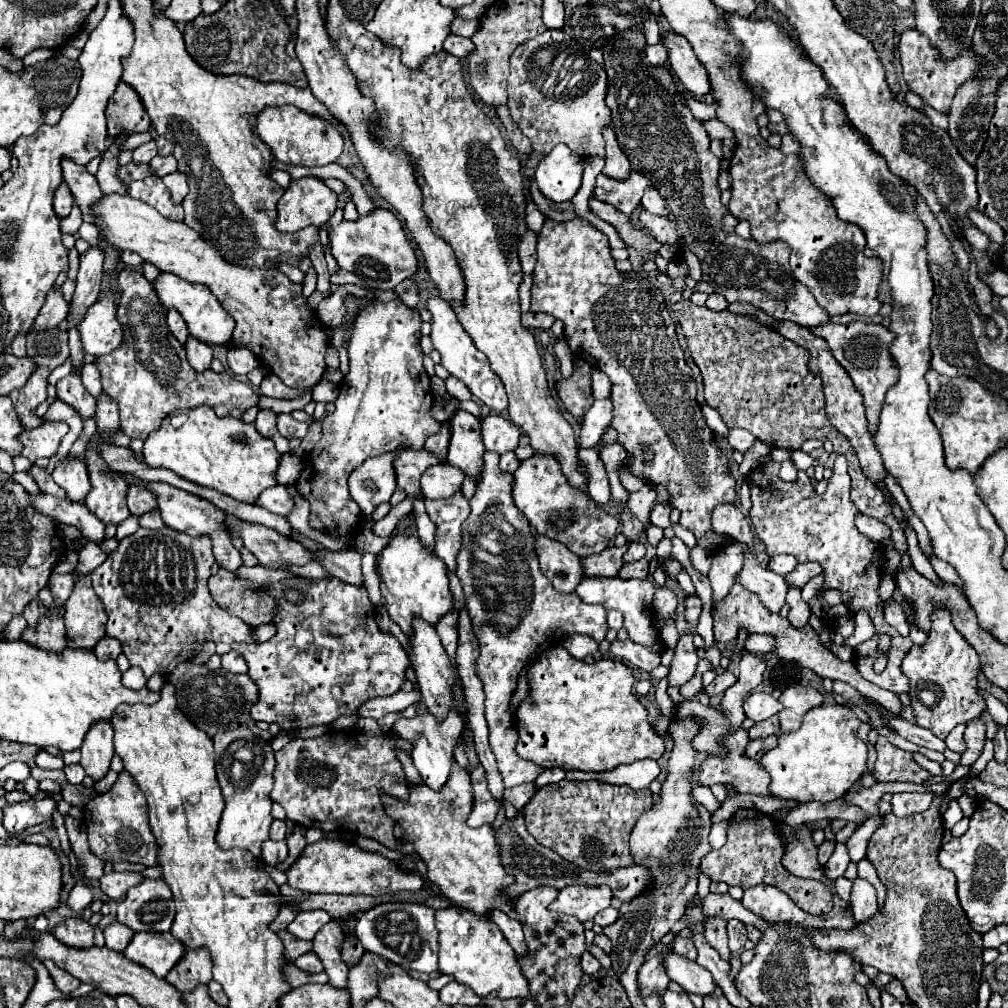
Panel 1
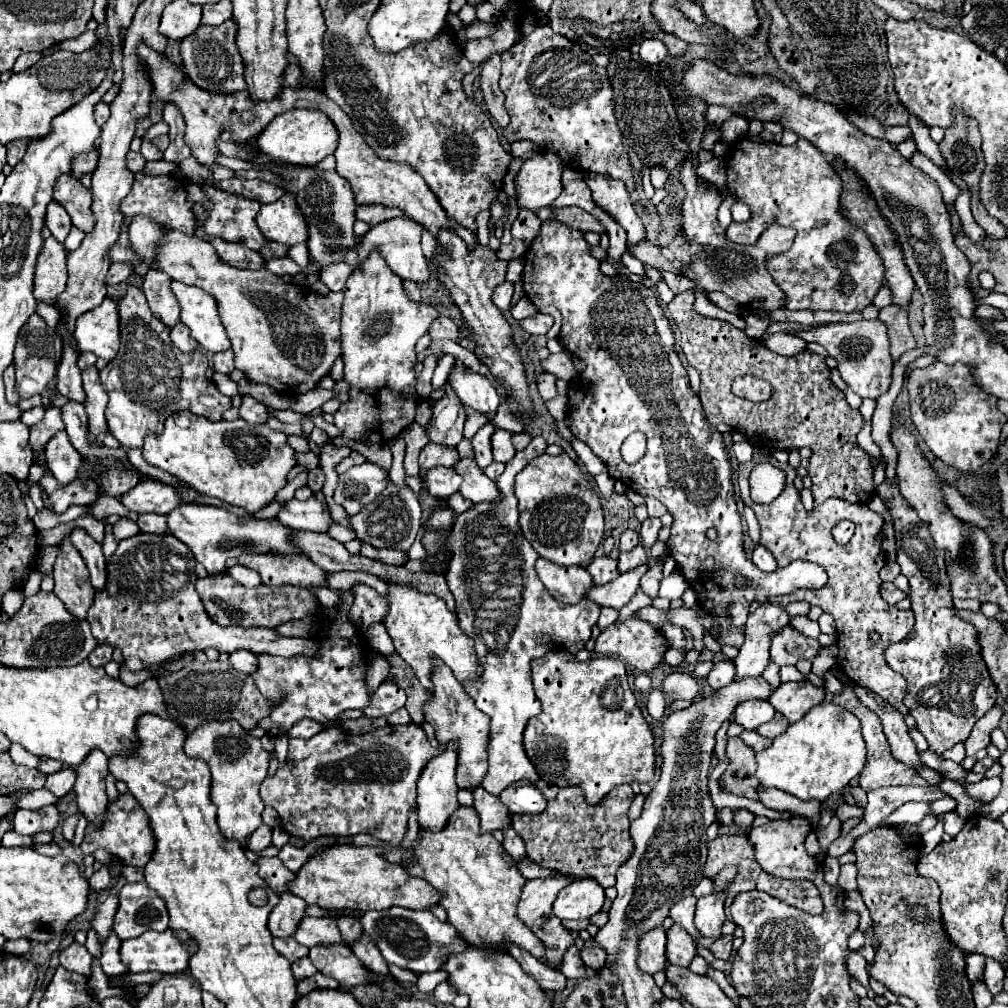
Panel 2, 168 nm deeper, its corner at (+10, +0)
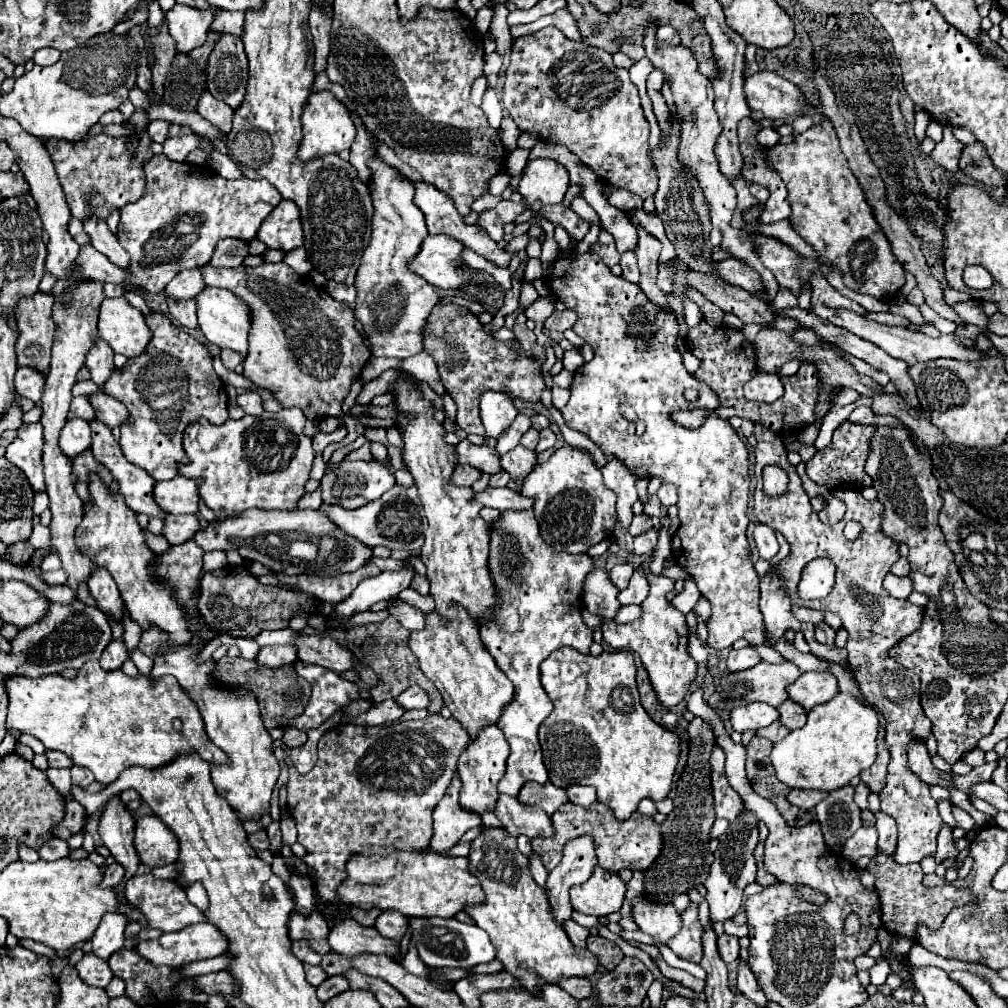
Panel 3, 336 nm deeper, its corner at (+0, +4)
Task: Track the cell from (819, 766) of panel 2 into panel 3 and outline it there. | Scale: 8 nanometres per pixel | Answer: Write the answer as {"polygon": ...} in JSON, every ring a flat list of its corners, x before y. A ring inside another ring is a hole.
{"polygon":[[837,694,833,700,809,710,807,724,789,732,771,752,777,778,791,788,825,790,843,788,875,762,877,754,877,712,863,706,851,694]]}

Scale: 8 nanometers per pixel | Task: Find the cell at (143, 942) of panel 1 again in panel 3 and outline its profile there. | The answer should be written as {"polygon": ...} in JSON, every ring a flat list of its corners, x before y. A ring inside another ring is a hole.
{"polygon":[[193,924,193,926,187,926,179,932,171,932,171,934,163,934,161,938,157,940,145,940,145,942,139,942,137,948,135,948,147,962,155,964,155,966,173,966,173,968,179,968,179,966,185,966,185,964,191,964,191,962,197,962,197,960,207,960,207,958,215,958,219,954,225,954,227,952,227,940,223,940,223,932,219,932,219,928,215,928,213,924]]}

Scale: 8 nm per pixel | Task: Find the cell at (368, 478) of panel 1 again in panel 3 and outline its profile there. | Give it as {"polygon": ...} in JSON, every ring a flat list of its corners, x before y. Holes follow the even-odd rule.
{"polygon":[[343,458,335,470,331,470,331,466,327,466,327,470,321,478,321,498,323,498,323,504,335,504,335,506,341,506,347,510,355,510,355,508,361,508,361,506,377,500,393,486,395,486,395,478,377,460,365,462,365,460,345,460]]}

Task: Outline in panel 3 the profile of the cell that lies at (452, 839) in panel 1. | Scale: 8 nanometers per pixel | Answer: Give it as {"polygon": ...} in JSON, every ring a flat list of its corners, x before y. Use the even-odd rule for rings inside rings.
{"polygon":[[485,828,483,834,471,842,469,868,481,880,487,900,485,900,485,904,471,906,465,912,477,922,479,928,483,928,489,934,493,946,497,948,497,960,503,962,505,970,509,974,513,974,523,984,523,988,527,988,529,992,537,992,539,982,557,984,561,978,573,978,573,976,587,978,599,970,597,956,593,956,587,948,573,946,573,942,569,940,563,926,559,926,555,922,555,918,551,916,551,906,547,904,547,894,535,884,535,880,529,872,529,860,519,852,517,840,507,836,505,830]]}

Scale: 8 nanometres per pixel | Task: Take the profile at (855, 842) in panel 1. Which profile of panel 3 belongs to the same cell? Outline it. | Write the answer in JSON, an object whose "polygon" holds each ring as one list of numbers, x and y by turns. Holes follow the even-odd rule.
{"polygon":[[953,806,953,814,955,814,955,820,957,820,957,826,959,826,959,828,965,828,967,832,971,832,971,830,973,830,975,822,973,822,973,818,971,818,965,810,961,810,961,808]]}

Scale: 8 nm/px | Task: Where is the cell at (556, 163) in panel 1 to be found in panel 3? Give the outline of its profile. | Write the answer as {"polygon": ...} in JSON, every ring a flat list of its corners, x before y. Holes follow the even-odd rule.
{"polygon":[[535,158,527,162,517,192,523,196,523,204,531,208,535,202,543,204,561,202,567,188,569,188,569,174,559,162]]}

